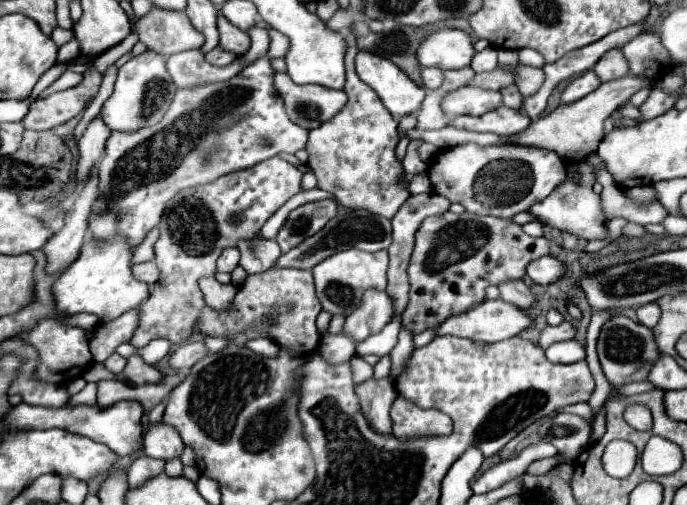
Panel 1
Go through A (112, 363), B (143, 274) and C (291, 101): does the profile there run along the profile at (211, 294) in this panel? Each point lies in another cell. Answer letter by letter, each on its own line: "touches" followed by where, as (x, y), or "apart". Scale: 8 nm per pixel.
A: apart
B: apart
C: apart

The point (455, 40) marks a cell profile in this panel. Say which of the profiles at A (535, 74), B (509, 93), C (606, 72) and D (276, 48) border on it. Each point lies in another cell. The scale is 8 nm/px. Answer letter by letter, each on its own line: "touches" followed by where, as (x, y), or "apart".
A: apart
B: apart
C: apart
D: apart

